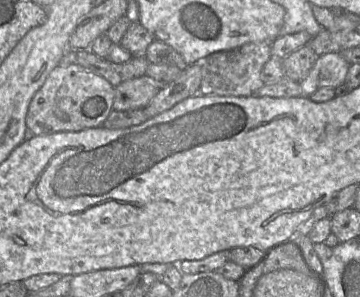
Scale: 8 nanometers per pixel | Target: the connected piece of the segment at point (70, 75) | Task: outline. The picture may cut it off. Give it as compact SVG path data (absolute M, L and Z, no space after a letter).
M59 64L30 101L26 126L34 135L100 127L113 110L115 87L77 64Z

